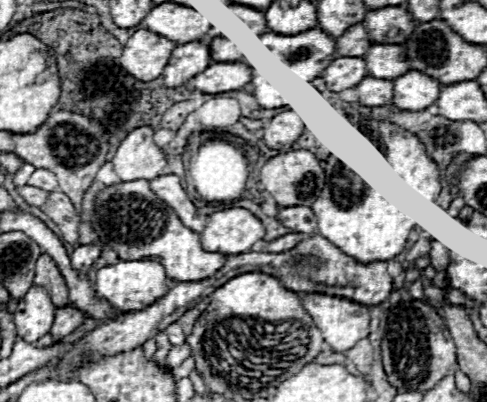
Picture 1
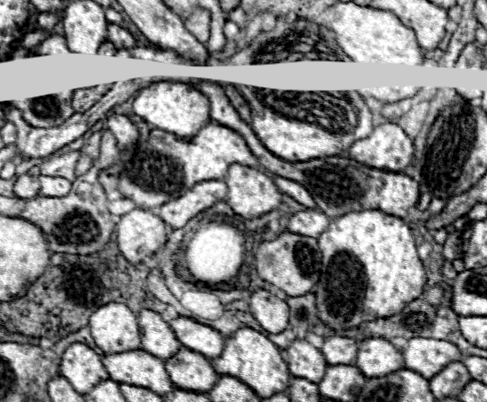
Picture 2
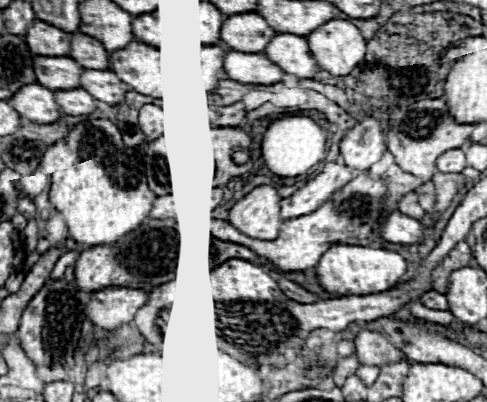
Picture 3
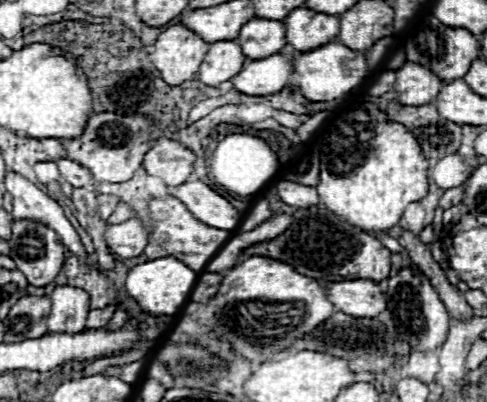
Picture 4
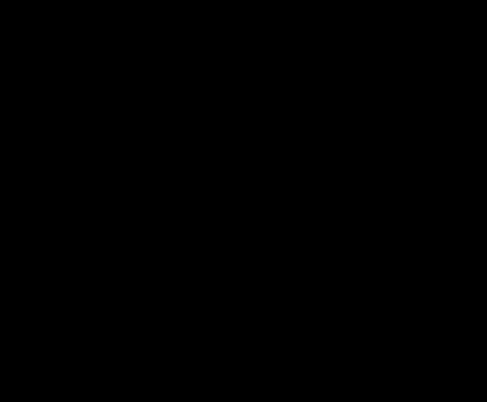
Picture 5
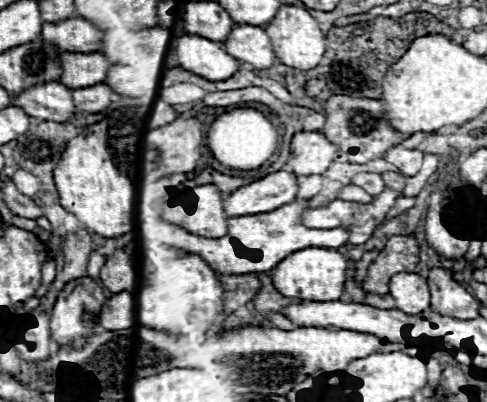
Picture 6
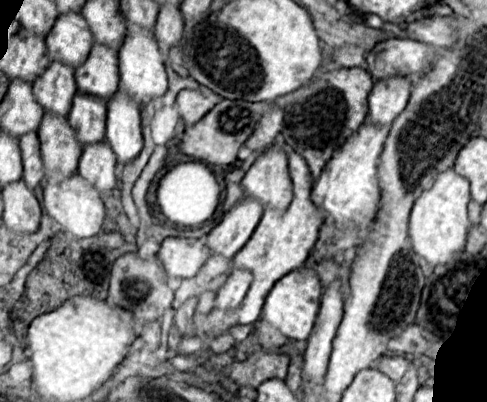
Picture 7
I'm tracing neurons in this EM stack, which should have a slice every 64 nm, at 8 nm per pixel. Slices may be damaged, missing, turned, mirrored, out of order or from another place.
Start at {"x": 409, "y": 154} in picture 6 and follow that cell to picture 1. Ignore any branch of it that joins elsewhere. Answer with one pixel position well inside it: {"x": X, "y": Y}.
{"x": 42, "y": 179}

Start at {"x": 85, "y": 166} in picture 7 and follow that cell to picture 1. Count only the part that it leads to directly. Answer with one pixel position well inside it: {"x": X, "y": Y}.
{"x": 186, "y": 60}

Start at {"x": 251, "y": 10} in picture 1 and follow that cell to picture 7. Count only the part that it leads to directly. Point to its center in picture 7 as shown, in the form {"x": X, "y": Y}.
{"x": 87, "y": 114}

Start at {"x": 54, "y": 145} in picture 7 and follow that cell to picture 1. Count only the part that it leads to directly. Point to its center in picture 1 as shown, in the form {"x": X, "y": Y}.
{"x": 174, "y": 21}

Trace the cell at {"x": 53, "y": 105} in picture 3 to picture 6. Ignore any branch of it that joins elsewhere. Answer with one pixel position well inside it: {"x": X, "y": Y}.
{"x": 49, "y": 102}

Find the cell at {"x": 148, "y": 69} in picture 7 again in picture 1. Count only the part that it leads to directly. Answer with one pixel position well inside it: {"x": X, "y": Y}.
{"x": 292, "y": 61}

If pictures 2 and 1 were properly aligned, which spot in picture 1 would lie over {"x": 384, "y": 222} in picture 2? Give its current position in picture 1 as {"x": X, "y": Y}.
{"x": 371, "y": 247}

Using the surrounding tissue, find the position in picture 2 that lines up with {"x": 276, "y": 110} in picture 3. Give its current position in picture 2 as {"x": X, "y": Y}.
{"x": 222, "y": 294}

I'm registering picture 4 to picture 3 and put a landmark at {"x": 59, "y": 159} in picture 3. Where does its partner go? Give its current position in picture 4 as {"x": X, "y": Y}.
{"x": 393, "y": 144}

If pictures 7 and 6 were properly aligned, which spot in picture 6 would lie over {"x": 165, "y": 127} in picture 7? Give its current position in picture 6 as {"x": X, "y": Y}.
{"x": 184, "y": 95}

